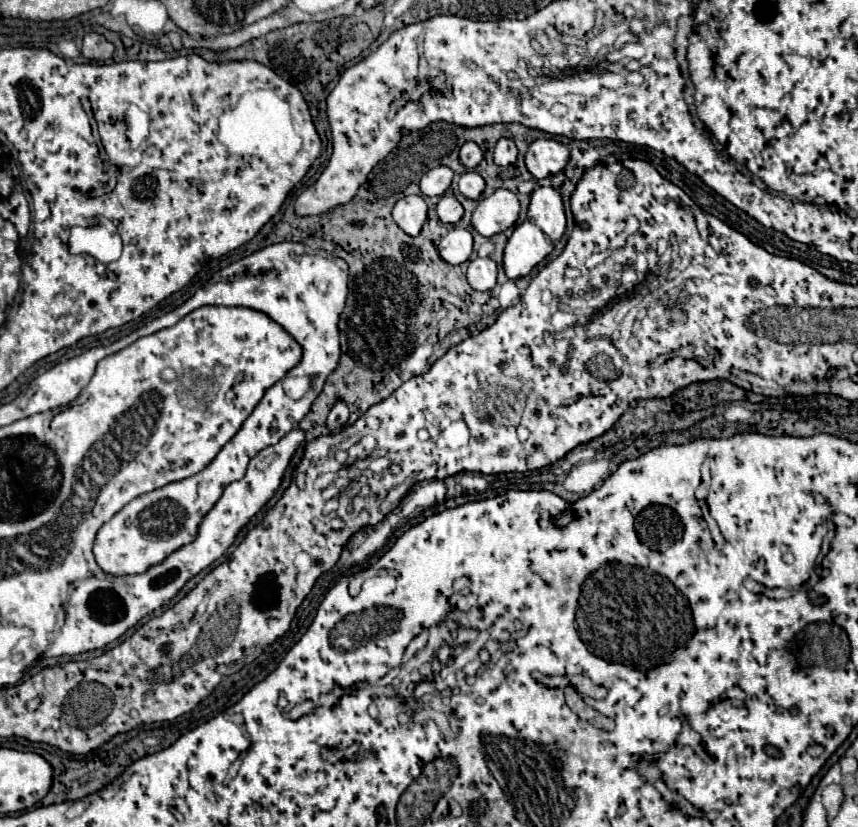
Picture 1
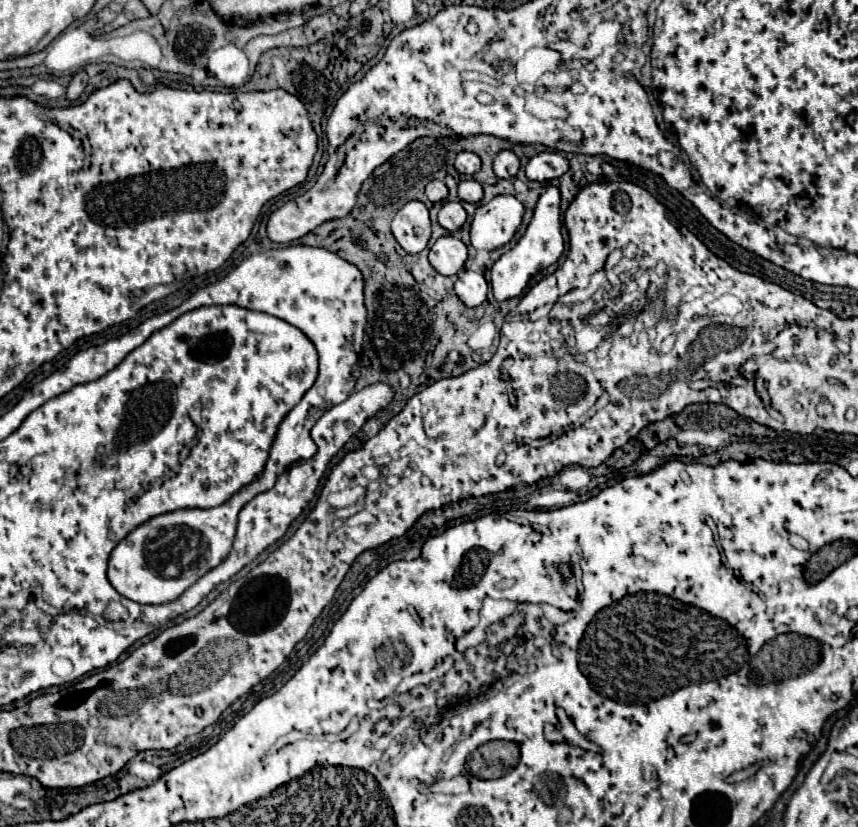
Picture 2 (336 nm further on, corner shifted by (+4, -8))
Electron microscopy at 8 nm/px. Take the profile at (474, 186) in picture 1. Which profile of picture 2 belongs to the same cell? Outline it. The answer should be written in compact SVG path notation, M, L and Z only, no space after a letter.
M466 178L458 184L458 196L464 202L480 202L482 200L482 186L476 180Z

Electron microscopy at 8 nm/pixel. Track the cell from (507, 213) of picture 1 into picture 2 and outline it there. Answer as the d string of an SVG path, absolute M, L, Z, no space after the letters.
M496 196L488 204L476 208L470 224L470 242L476 250L494 250L512 240L524 206L514 196Z

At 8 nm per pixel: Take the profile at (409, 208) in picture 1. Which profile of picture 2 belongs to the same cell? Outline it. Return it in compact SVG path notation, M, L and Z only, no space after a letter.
M412 200L402 206L392 220L392 234L406 252L422 252L430 240L428 208L418 200Z

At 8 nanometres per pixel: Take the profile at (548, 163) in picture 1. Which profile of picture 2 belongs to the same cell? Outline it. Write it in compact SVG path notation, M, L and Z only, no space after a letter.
M540 152L532 156L526 164L528 180L548 182L552 178L562 176L568 170L568 160L558 152Z

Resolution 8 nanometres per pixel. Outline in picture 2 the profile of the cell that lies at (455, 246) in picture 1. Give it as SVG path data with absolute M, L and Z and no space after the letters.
M442 236L430 248L430 264L438 274L454 276L464 268L468 258L466 244L454 236Z

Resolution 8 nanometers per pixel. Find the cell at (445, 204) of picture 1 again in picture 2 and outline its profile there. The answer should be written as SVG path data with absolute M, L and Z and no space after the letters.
M446 202L438 212L438 222L448 232L456 232L466 222L466 210L460 202Z

